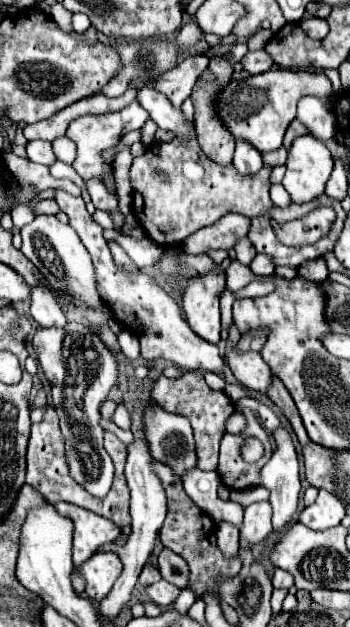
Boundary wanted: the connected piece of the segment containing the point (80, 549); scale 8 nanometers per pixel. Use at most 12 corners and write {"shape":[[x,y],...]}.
{"shape":[[56,502],[74,522],[76,568],[98,546],[114,542],[120,528],[80,506]]}

